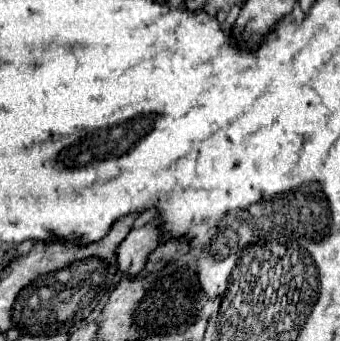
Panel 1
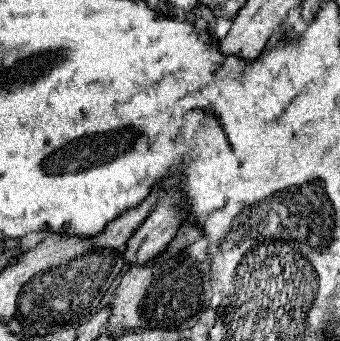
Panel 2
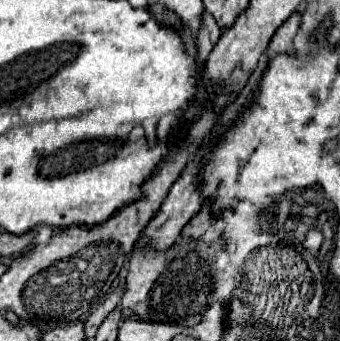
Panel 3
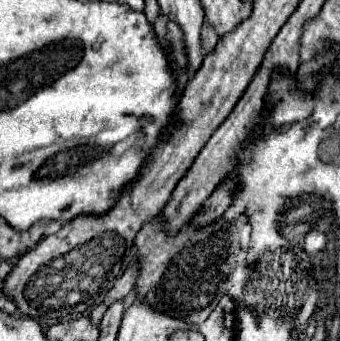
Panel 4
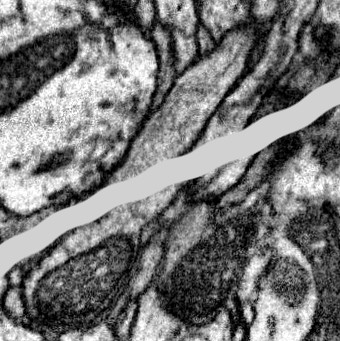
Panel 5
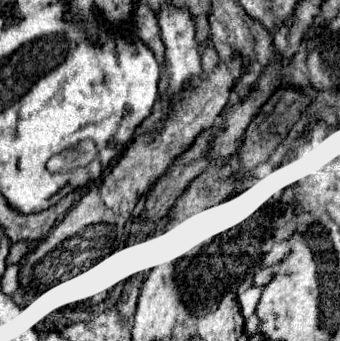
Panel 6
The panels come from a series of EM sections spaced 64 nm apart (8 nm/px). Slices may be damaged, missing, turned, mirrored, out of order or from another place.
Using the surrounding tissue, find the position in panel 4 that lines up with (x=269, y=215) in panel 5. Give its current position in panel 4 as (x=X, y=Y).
(x=266, y=211)

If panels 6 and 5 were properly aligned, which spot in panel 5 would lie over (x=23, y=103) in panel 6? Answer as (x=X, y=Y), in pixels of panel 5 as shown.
(x=24, y=106)

